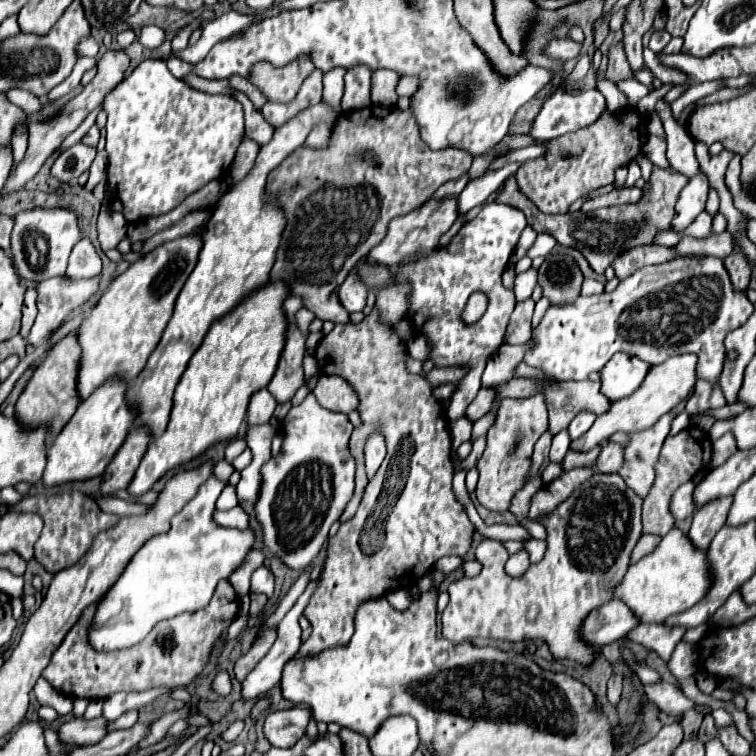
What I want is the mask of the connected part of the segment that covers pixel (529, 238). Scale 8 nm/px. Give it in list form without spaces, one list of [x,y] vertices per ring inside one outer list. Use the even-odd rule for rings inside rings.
[[[527,225],[521,233],[514,254],[510,258],[509,262],[511,264],[516,264],[518,260],[526,256],[527,250],[533,244],[534,240],[536,239],[536,236],[537,233],[529,225]]]

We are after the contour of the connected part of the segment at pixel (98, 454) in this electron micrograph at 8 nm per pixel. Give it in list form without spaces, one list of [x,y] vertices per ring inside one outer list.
[[[108,380],[100,388],[96,388],[90,398],[80,402],[70,422],[64,426],[64,430],[56,436],[54,444],[48,448],[46,454],[48,462],[42,476],[44,488],[54,488],[66,482],[82,482],[102,476],[104,468],[108,466],[116,450],[122,446],[134,424],[134,416],[124,400],[124,390],[126,382]]]

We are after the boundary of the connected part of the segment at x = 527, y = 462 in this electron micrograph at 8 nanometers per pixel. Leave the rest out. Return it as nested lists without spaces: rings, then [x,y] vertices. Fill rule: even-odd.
[[[534,394],[528,398],[501,401],[496,421],[486,434],[486,450],[478,460],[480,480],[476,486],[476,498],[482,506],[494,512],[504,512],[510,506],[512,496],[524,486],[524,472],[528,472],[532,462],[532,454],[536,440],[548,428],[548,410],[542,394]],[[512,446],[515,446],[512,452]],[[524,454],[524,456],[520,456]]]

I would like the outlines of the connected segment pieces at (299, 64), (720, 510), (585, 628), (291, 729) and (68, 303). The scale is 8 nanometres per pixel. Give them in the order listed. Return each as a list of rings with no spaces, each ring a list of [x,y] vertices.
[[[298,56],[298,60],[292,60],[282,68],[274,68],[274,64],[258,62],[254,64],[254,68],[250,68],[248,80],[262,90],[268,102],[290,104],[296,98],[302,82],[312,72],[314,72],[314,64],[310,56]]]
[[[718,498],[718,500],[712,500],[710,504],[704,504],[700,510],[694,512],[688,538],[698,550],[706,550],[712,538],[716,536],[716,532],[724,526],[730,504],[732,504],[732,498]]]
[[[612,600],[610,604],[596,608],[586,618],[586,622],[582,622],[580,636],[592,648],[600,648],[604,644],[624,638],[634,626],[638,626],[638,620],[632,610],[624,602]]]
[[[304,706],[270,712],[266,716],[264,734],[272,746],[290,748],[304,736],[310,718],[312,718],[312,712],[310,708],[304,708]]]
[[[100,274],[94,278],[72,280],[60,276],[54,280],[38,282],[38,316],[30,330],[28,344],[38,346],[50,332],[62,326],[62,322],[76,312],[86,300],[90,300],[100,286]]]

